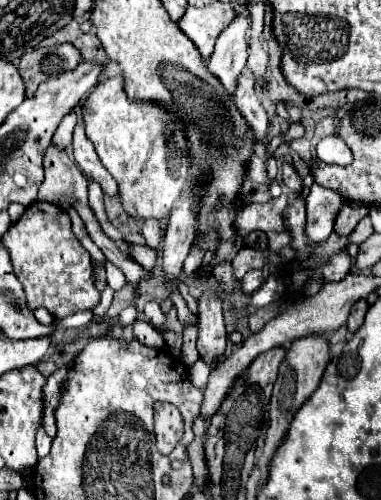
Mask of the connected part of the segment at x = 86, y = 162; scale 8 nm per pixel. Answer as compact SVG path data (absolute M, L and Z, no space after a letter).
M78 123L76 129L74 129L72 147L74 147L74 159L76 159L76 163L80 165L82 173L84 173L88 179L100 183L104 195L116 199L116 197L118 197L118 185L116 185L116 181L112 179L112 175L104 169L104 165L100 163L100 159L98 159L98 155L96 155L96 151L94 151L94 145L88 141L88 137L86 137L86 133L84 133L84 125L82 125L82 123Z

